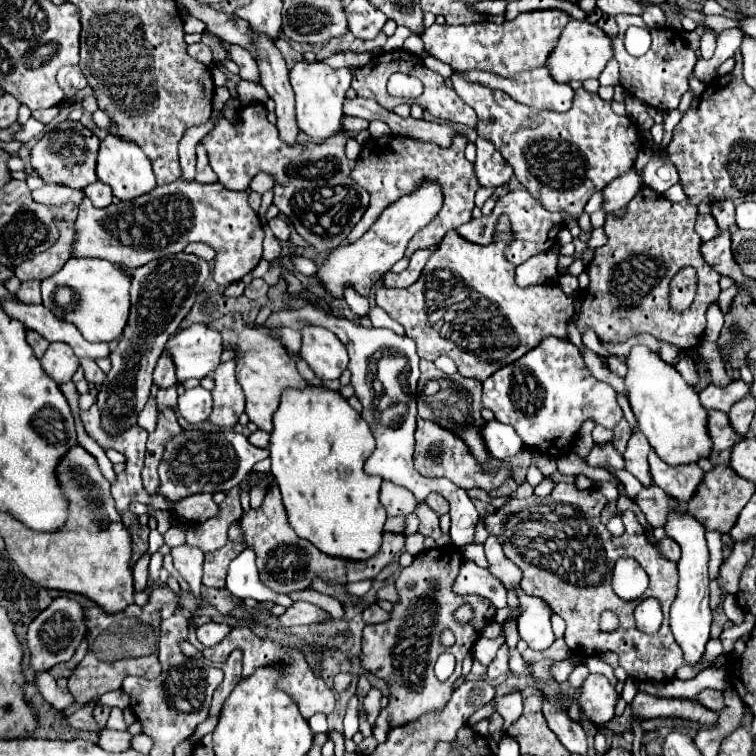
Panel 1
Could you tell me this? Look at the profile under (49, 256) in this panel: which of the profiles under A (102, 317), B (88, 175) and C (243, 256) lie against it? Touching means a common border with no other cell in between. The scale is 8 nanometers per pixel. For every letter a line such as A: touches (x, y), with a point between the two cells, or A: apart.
A: touches (56, 271)
B: apart
C: touches (73, 240)

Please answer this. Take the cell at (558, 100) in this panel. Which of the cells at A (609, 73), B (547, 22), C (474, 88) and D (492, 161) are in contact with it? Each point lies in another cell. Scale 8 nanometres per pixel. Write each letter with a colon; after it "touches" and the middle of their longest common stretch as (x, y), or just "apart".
A: apart
B: touches (500, 75)
C: touches (519, 101)
D: apart

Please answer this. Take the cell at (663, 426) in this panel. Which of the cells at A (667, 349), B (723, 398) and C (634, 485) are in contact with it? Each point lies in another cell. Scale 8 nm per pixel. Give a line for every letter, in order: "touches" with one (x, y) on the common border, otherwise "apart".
A: touches (664, 360)
B: touches (701, 403)
C: apart

